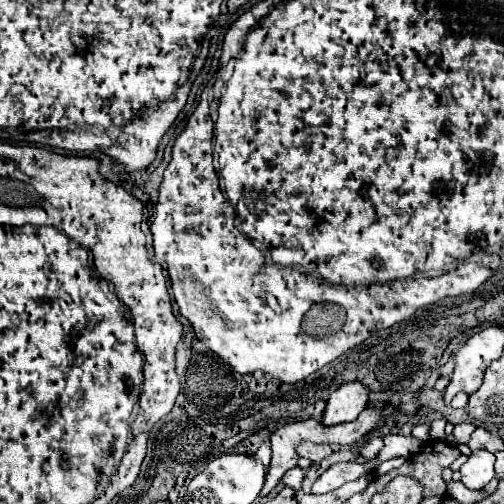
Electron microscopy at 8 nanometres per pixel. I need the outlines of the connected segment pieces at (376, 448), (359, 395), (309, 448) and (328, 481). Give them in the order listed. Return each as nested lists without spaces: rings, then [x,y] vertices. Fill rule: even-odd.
[[[371,437],[365,445],[361,445],[359,453],[361,453],[365,459],[373,459],[373,457],[381,451],[381,447],[383,447],[383,439],[381,439],[381,437]]]
[[[343,383],[339,389],[335,389],[327,399],[327,409],[323,413],[321,423],[323,425],[337,425],[347,423],[351,419],[357,419],[357,415],[367,407],[369,403],[369,389],[361,383]]]
[[[299,443],[299,457],[307,457],[307,459],[311,459],[313,463],[319,463],[321,459],[325,459],[325,457],[329,457],[333,451],[331,451],[331,447],[329,445],[315,445],[315,443]]]
[[[377,457],[375,461],[365,463],[365,465],[355,463],[355,461],[335,463],[335,465],[331,465],[331,467],[313,483],[313,493],[329,493],[329,491],[335,491],[335,489],[341,487],[341,485],[359,479],[363,473],[373,471],[379,463],[381,463],[379,457]]]

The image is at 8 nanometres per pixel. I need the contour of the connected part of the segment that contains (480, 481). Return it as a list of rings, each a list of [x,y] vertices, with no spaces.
[[[475,451],[469,455],[469,459],[461,467],[461,483],[469,489],[481,489],[493,479],[493,465],[495,455],[489,451]]]

